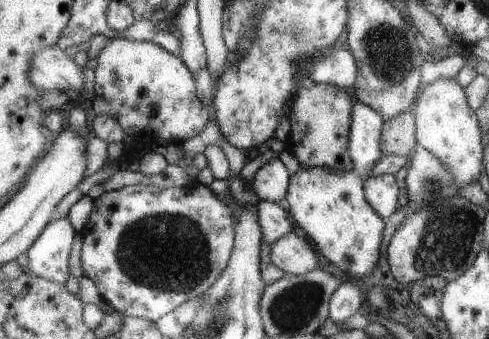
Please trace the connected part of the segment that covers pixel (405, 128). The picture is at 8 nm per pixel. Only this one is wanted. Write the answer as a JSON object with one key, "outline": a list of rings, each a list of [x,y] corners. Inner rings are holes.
{"outline":[[[415,109],[399,113],[395,118],[386,121],[382,134],[384,154],[409,156],[418,146],[418,125]]]}

